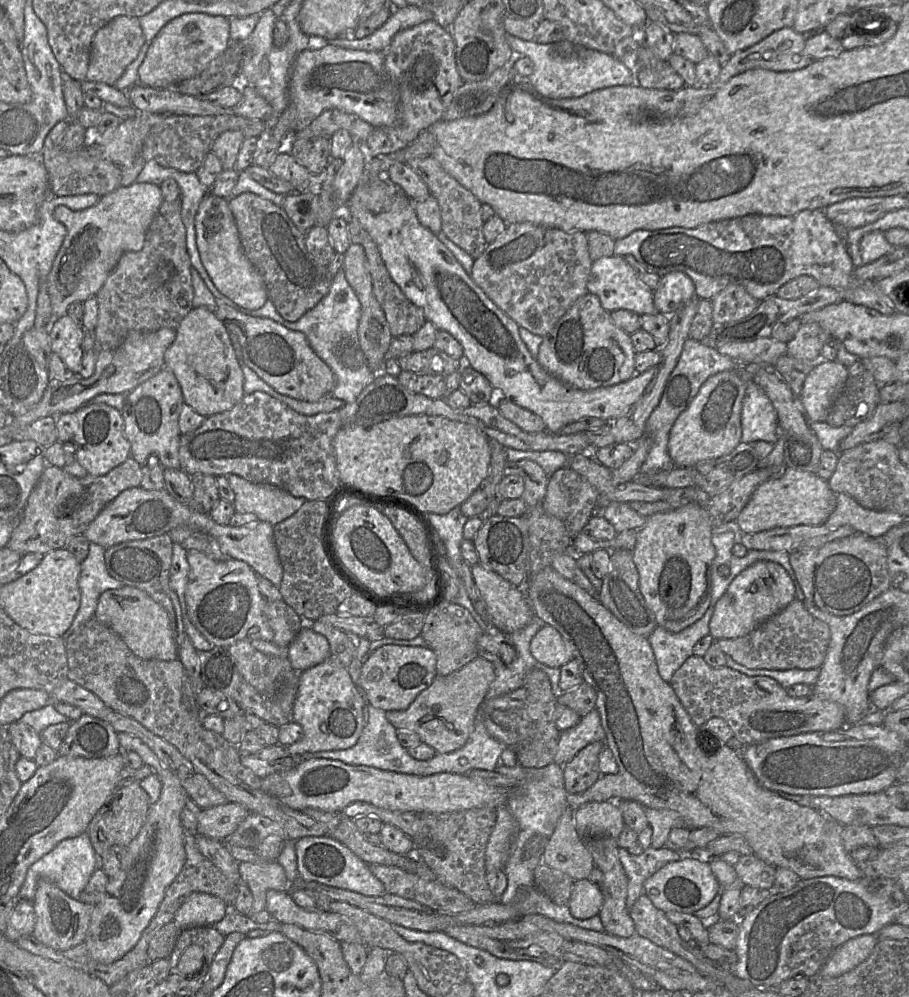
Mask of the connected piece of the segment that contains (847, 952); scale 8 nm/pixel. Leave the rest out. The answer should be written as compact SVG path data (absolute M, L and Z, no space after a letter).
M873 934L851 938L840 945L819 970L823 977L840 976L865 961L878 939Z

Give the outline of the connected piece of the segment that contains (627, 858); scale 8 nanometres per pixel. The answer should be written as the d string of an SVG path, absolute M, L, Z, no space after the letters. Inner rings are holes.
M650 846L639 855L632 855L627 849L620 848L618 856L628 878L626 905L630 912L636 900L645 894L644 882L666 864L681 859L683 854L667 846L658 849Z

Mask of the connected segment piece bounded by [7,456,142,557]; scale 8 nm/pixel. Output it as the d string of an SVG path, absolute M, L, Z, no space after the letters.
M131 456L106 475L97 477L87 474L84 478L78 478L66 473L63 468L47 465L29 495L25 509L13 529L7 547L22 557L26 554L35 553L45 555L56 549L64 548L68 539L76 535L83 535L90 523L107 504L121 492L133 487L139 487L141 481L141 466Z

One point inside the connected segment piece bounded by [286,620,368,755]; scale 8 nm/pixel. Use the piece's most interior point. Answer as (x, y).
(330, 708)

